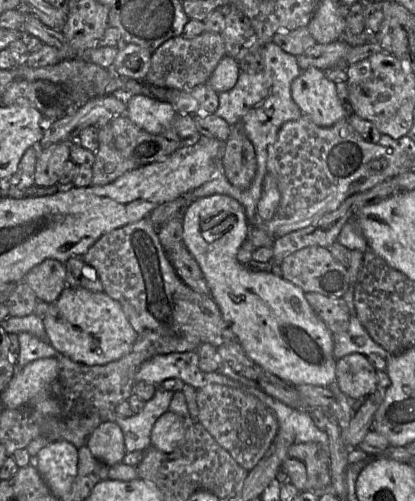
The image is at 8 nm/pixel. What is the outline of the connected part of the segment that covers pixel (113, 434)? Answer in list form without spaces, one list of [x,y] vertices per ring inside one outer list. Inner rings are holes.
[[[110,421],[101,423],[92,432],[86,446],[97,460],[108,466],[122,463],[127,454],[121,429]]]

